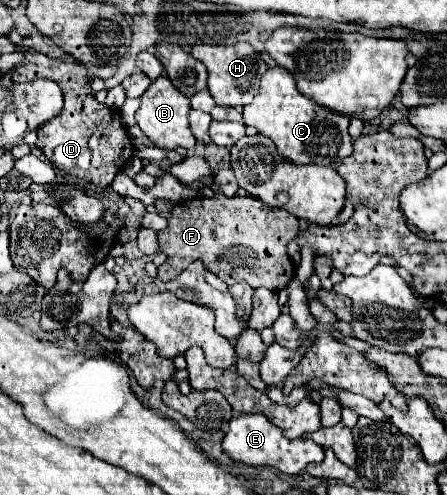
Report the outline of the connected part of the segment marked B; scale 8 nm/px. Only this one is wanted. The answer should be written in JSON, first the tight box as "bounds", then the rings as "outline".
{"bounds":[136,76,196,150],"outline":[[[160,76],[158,80],[152,82],[152,86],[144,92],[140,98],[140,108],[136,112],[136,124],[140,130],[160,148],[164,150],[174,150],[176,146],[184,146],[186,150],[192,150],[196,144],[196,138],[188,126],[188,112],[190,112],[190,100],[180,94],[172,82],[166,76]]]}

